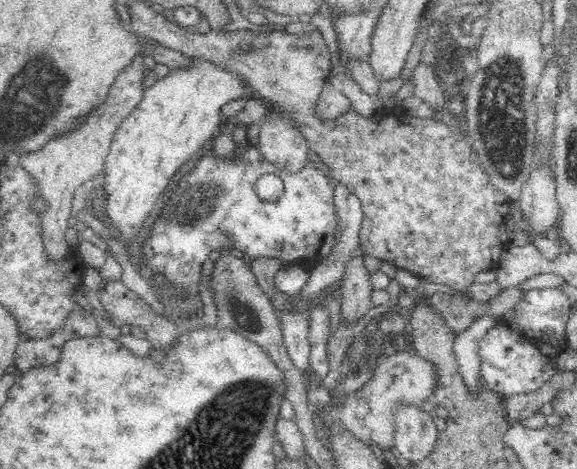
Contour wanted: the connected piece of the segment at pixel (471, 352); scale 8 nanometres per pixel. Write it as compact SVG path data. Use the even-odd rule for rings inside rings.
M492 316L477 317L466 331L455 337L453 353L457 358L466 390L471 395L476 395L477 389L483 384L480 374L481 360L478 356L480 341L484 339L484 335L487 335L491 327L496 325L496 322L498 320Z

